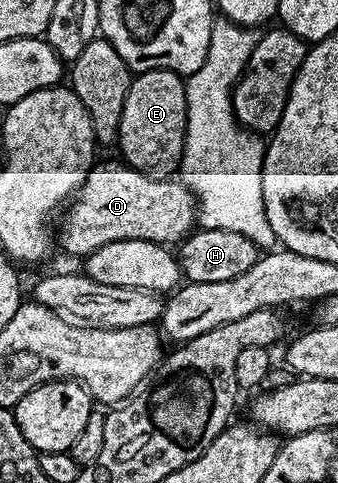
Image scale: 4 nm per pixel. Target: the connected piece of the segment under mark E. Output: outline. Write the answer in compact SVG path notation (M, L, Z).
M142 71L132 76L116 141L116 146L121 147L120 158L128 166L154 177L165 177L178 170L185 153L185 84L186 80L173 71Z

